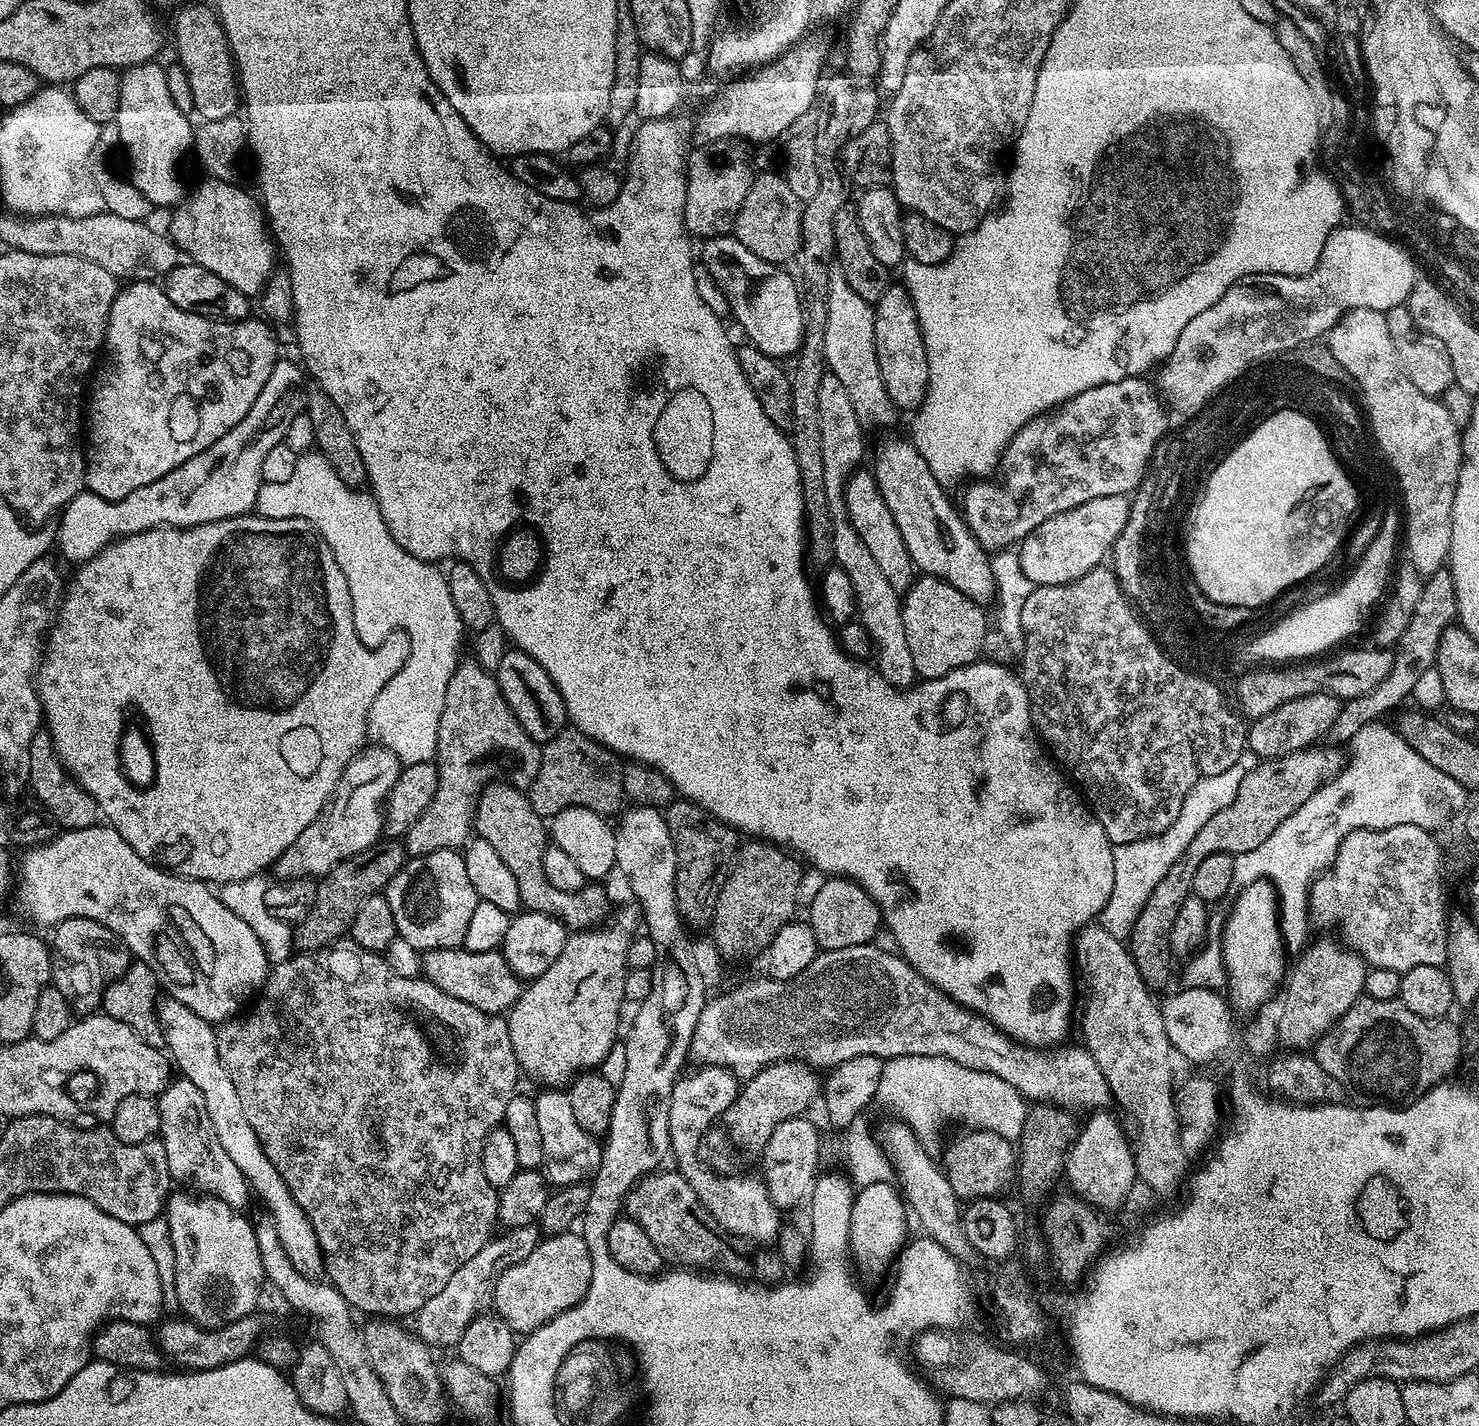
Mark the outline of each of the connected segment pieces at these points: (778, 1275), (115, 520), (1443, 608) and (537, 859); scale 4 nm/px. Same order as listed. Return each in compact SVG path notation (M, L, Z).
M656 1170L644 1176L632 1188L624 1201L623 1211L626 1213L627 1219L638 1221L642 1226L642 1230L646 1230L646 1235L650 1237L650 1242L654 1242L654 1246L658 1249L658 1254L665 1262L672 1266L687 1266L692 1270L719 1270L732 1278L751 1278L753 1281L769 1286L785 1279L786 1269L779 1251L773 1250L768 1246L749 1246L747 1243L742 1242L741 1237L729 1236L724 1229L719 1228L711 1220L706 1206L702 1206L698 1194L694 1194L694 1186L690 1186L690 1182L680 1171L662 1171Z
M277 359L274 370L270 370L270 378L266 378L266 386L262 386L262 394L258 394L258 398L254 398L254 406L250 406L250 410L246 410L246 418L242 418L242 422L238 422L238 426L234 426L226 434L222 434L222 438L218 438L218 442L214 442L214 446L210 446L206 450L202 450L202 454L198 454L194 458L190 458L186 462L182 462L182 466L178 466L174 470L170 470L170 474L166 474L162 478L158 478L158 482L150 482L146 486L138 486L138 490L134 490L134 494L126 494L126 498L121 500L107 500L98 494L90 491L79 492L72 501L64 507L59 513L60 520L60 552L68 560L73 560L73 565L79 566L85 560L93 560L105 546L112 543L113 540L121 536L132 536L135 532L145 532L151 528L193 528L199 524L206 522L218 522L222 518L234 518L235 516L247 516L255 509L256 495L262 483L260 475L262 474L262 461L266 458L266 454L274 446L284 443L286 438L286 430L290 430L290 422L294 422L296 416L301 415L306 408L306 392L305 389L296 388L303 380L306 380L306 372L303 367L295 359L284 360Z
M1443 567L1424 580L1424 589L1418 598L1418 606L1414 606L1414 618L1410 618L1406 634L1402 634L1402 638L1394 645L1396 661L1390 674L1386 674L1386 678L1374 690L1370 690L1370 694L1343 701L1338 718L1328 731L1327 743L1332 746L1347 745L1354 738L1354 734L1362 730L1362 726L1383 721L1387 712L1395 713L1401 707L1399 704L1415 690L1416 683L1423 678L1424 672L1433 671L1438 654L1438 642L1444 631L1453 627L1456 619L1454 578L1451 571Z
M510 782L489 783L480 794L476 803L474 832L477 837L490 846L502 857L502 862L514 874L518 882L518 894L521 905L529 912L541 912L558 918L572 930L587 930L601 919L600 915L608 908L608 896L596 882L589 883L579 892L558 890L546 882L546 870L542 870L544 850L550 843L550 832L546 827L545 817L539 816L532 809L527 791L515 788Z

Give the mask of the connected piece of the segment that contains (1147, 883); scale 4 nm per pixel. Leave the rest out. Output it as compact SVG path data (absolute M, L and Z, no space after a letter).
M1245 750L1230 766L1230 770L1222 770L1220 774L1202 778L1186 794L1186 802L1182 802L1182 810L1178 810L1178 818L1162 834L1157 836L1147 836L1138 842L1129 844L1118 844L1112 849L1114 854L1114 890L1106 902L1106 906L1100 911L1098 922L1105 928L1107 933L1114 934L1114 938L1127 941L1132 934L1134 922L1138 922L1138 914L1142 914L1142 906L1146 906L1146 898L1150 898L1150 893L1154 891L1154 886L1158 886L1158 881L1166 875L1166 870L1178 862L1182 850L1190 846L1190 841L1194 839L1194 834L1218 814L1218 810L1226 810L1230 802L1234 802L1234 797L1238 794L1238 786L1242 786L1242 778L1250 774L1257 766L1258 758L1255 754Z

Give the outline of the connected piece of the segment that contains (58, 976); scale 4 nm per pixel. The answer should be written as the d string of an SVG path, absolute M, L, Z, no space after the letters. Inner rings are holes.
M70 918L55 925L50 939L52 984L70 1002L73 1013L92 1014L101 1007L104 990L123 974L134 957L119 936L90 918Z

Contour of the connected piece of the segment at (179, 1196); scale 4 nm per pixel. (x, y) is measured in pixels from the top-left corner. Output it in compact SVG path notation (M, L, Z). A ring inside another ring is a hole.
M179 1190L173 1191L169 1195L166 1205L166 1219L170 1226L170 1238L174 1242L174 1258L176 1259L176 1302L181 1312L187 1319L193 1320L201 1328L219 1328L221 1324L233 1324L236 1320L241 1320L243 1316L253 1315L257 1311L256 1303L260 1300L260 1283L265 1283L264 1267L262 1258L258 1254L258 1238L253 1221L244 1217L243 1211L231 1208L226 1202L222 1202L217 1196L207 1194L192 1194L196 1196L187 1196Z

